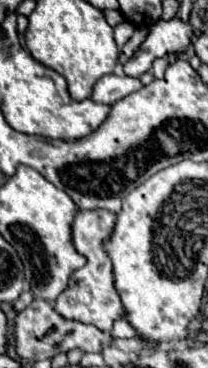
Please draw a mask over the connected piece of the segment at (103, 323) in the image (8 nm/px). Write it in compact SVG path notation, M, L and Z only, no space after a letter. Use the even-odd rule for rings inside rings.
M79 211L73 223L73 243L75 249L87 257L87 265L73 273L69 289L57 297L53 307L57 313L61 313L65 319L75 319L83 323L91 323L97 329L111 333L113 323L117 319L125 317L125 307L121 303L121 295L115 289L115 277L113 277L113 261L105 251L105 241L113 235L115 229L115 215L109 211Z

